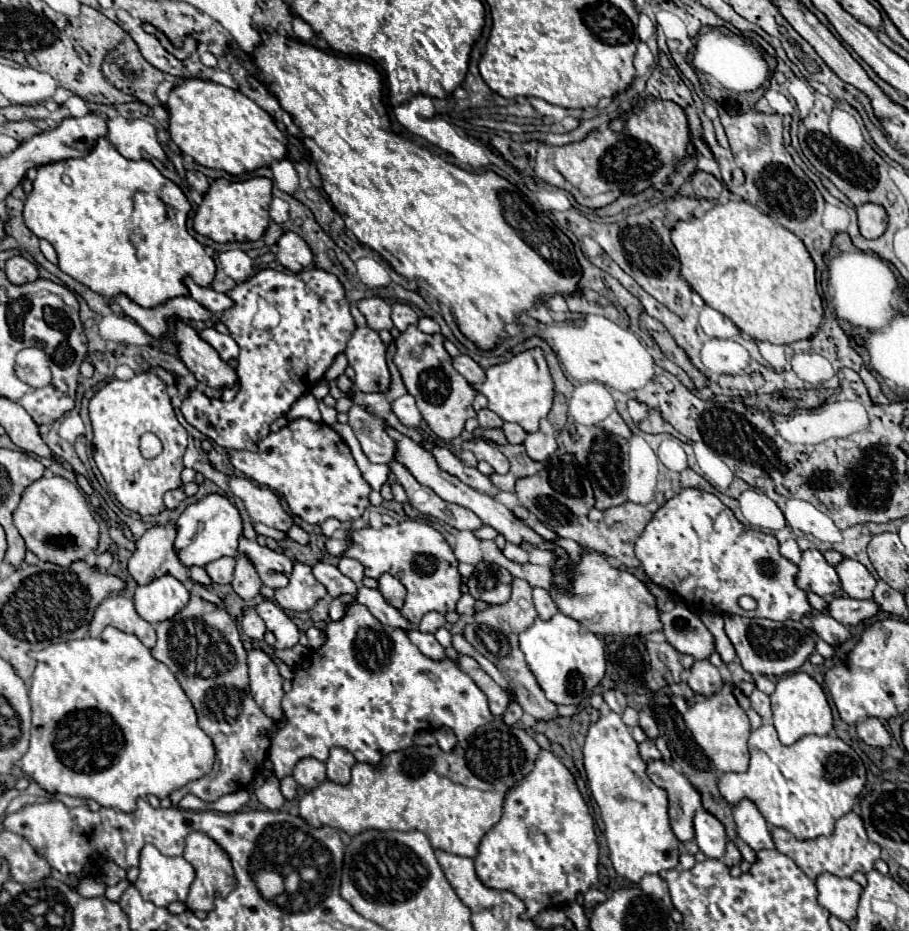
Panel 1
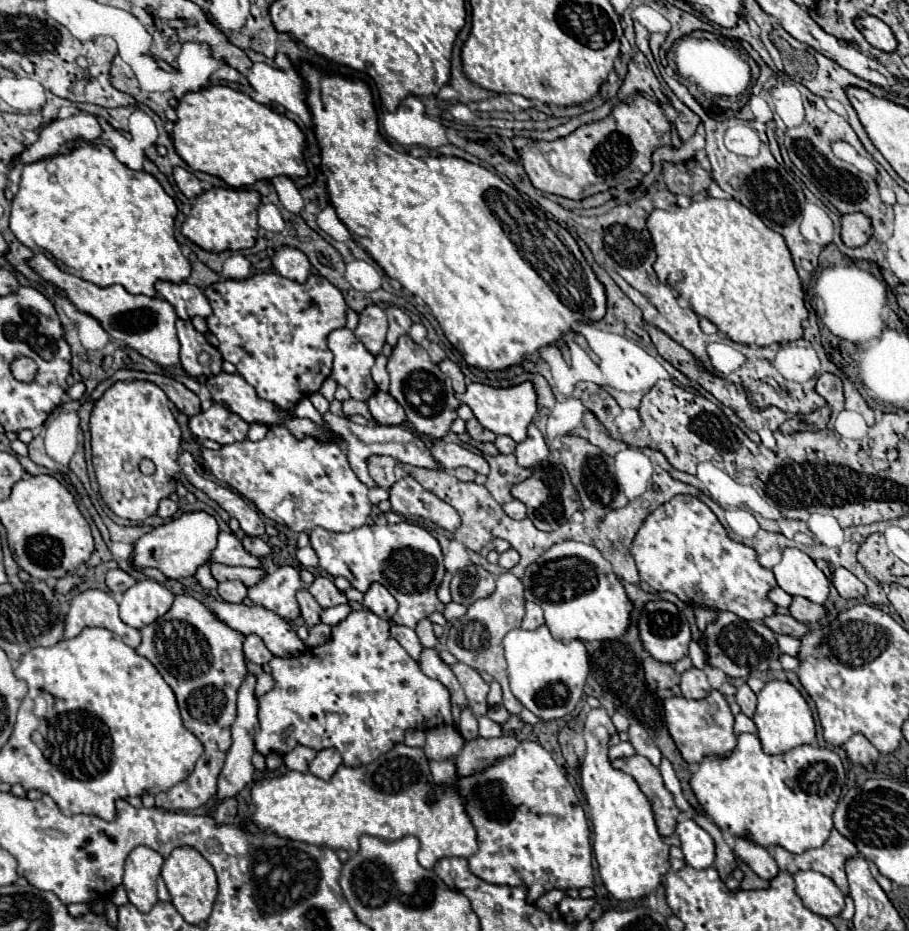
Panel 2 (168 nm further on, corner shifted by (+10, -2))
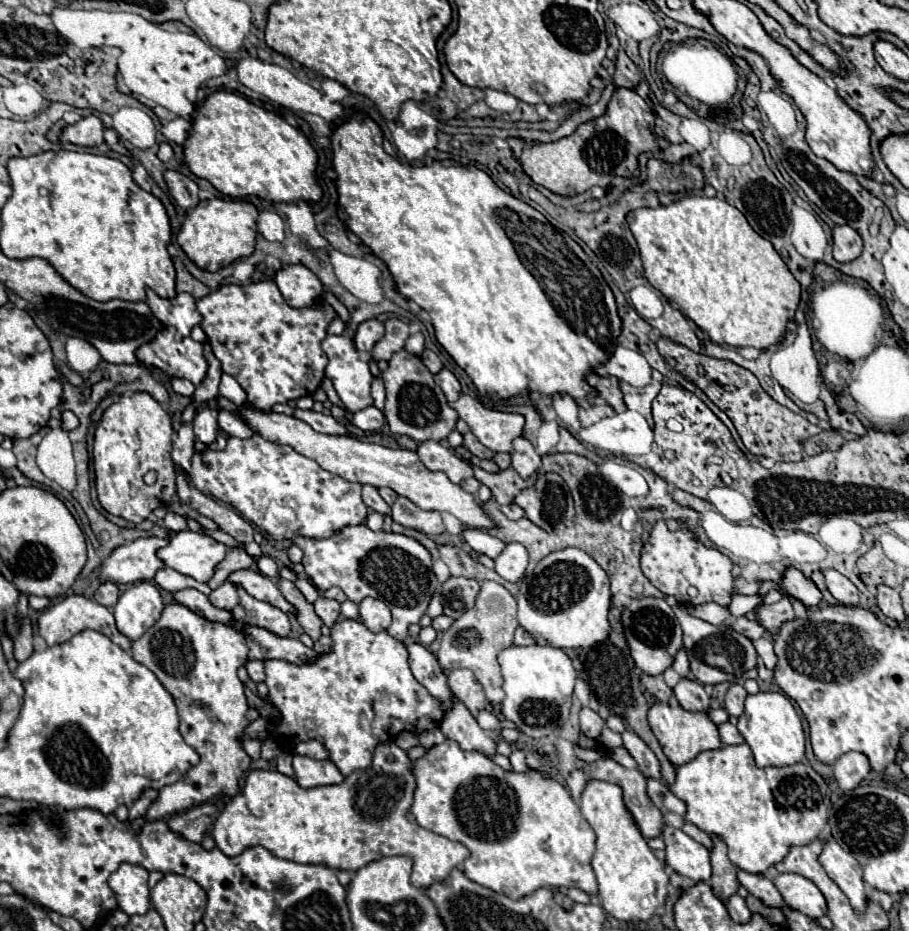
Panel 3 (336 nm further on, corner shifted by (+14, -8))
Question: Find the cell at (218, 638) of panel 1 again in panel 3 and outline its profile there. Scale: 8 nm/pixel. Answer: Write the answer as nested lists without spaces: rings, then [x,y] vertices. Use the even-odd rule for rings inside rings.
[[[169,604],[153,628],[133,642],[131,656],[145,664],[173,696],[181,720],[181,736],[201,758],[179,782],[159,790],[157,800],[145,816],[157,820],[209,802],[221,794],[235,796],[239,778],[251,762],[241,748],[249,704],[245,698],[245,682],[237,676],[237,670],[245,666],[249,656],[245,636],[231,626],[213,624],[181,604]]]

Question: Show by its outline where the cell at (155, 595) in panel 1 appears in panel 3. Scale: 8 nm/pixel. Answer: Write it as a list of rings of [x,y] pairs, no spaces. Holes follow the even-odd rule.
[[[135,582],[127,588],[115,606],[115,620],[119,632],[129,640],[137,640],[149,630],[163,612],[163,598],[151,582]]]

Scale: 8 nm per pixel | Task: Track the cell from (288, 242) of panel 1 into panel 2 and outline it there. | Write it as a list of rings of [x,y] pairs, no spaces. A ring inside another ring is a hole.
[[[283,246],[275,252],[273,266],[283,278],[289,278],[299,284],[305,282],[307,276],[311,274],[311,264],[309,264],[307,256],[301,250],[289,248],[289,246]]]

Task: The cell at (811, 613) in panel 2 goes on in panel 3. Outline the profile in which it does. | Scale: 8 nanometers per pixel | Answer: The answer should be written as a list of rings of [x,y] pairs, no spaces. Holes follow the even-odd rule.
[[[783,594],[783,598],[777,604],[769,604],[769,606],[759,606],[757,608],[757,620],[765,626],[765,628],[775,628],[779,630],[785,622],[795,620],[795,612],[793,612],[793,604],[791,600]]]

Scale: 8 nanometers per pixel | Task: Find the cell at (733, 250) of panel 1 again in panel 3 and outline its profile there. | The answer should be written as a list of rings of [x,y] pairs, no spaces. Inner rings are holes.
[[[687,196],[671,206],[633,210],[627,216],[627,222],[639,244],[647,282],[669,302],[675,302],[677,308],[705,330],[713,342],[733,348],[753,346],[757,350],[767,350],[771,344],[783,340],[787,322],[793,320],[799,304],[799,282],[773,244],[749,226],[735,206],[719,198]]]

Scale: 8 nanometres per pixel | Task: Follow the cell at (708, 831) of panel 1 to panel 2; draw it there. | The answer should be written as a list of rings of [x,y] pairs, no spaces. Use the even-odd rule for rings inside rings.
[[[681,818],[675,834],[681,840],[681,850],[685,856],[685,862],[697,870],[711,868],[715,862],[715,844],[713,838],[697,826],[691,818]]]

